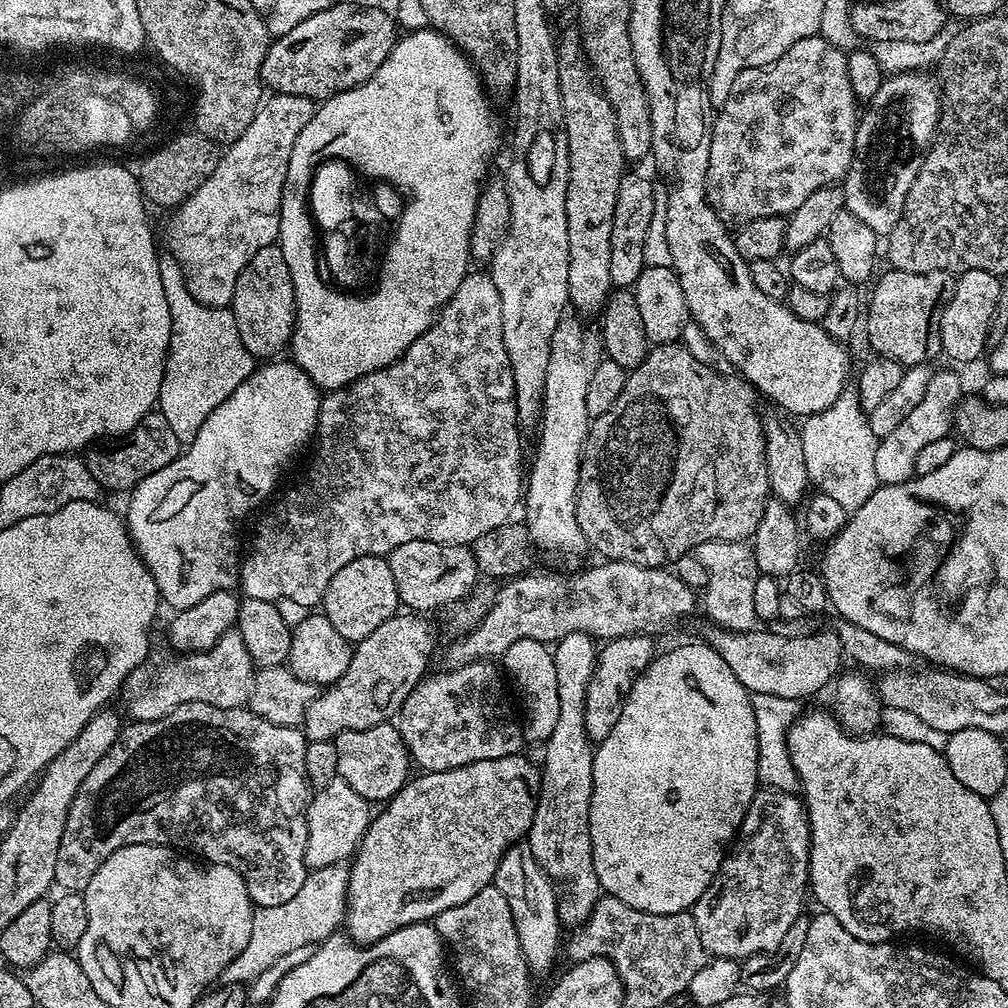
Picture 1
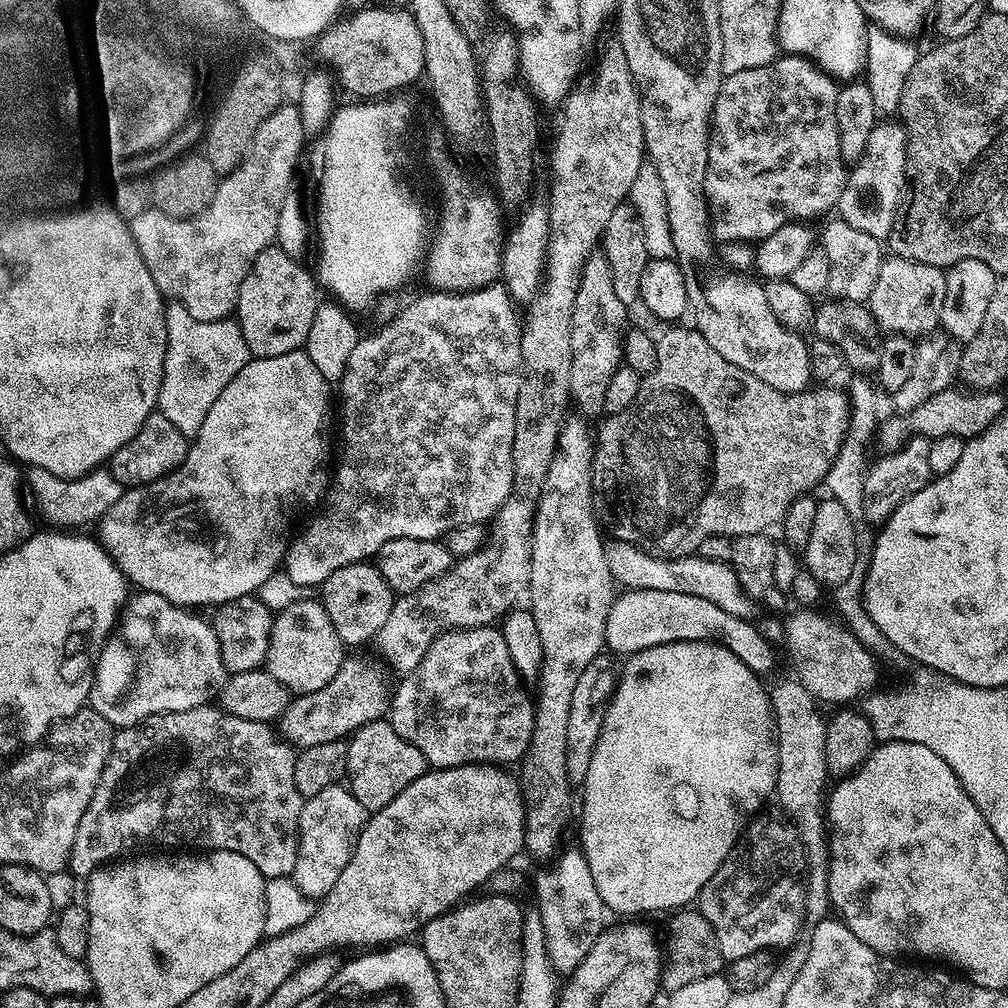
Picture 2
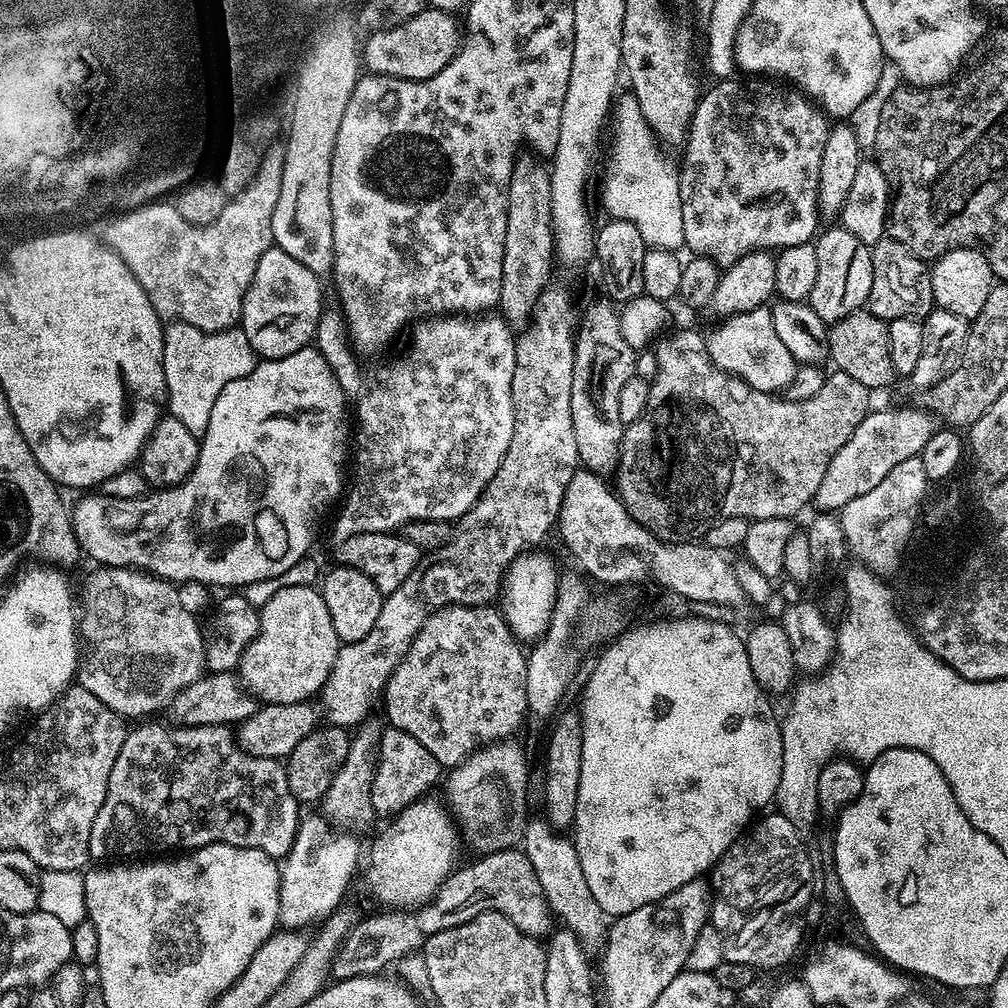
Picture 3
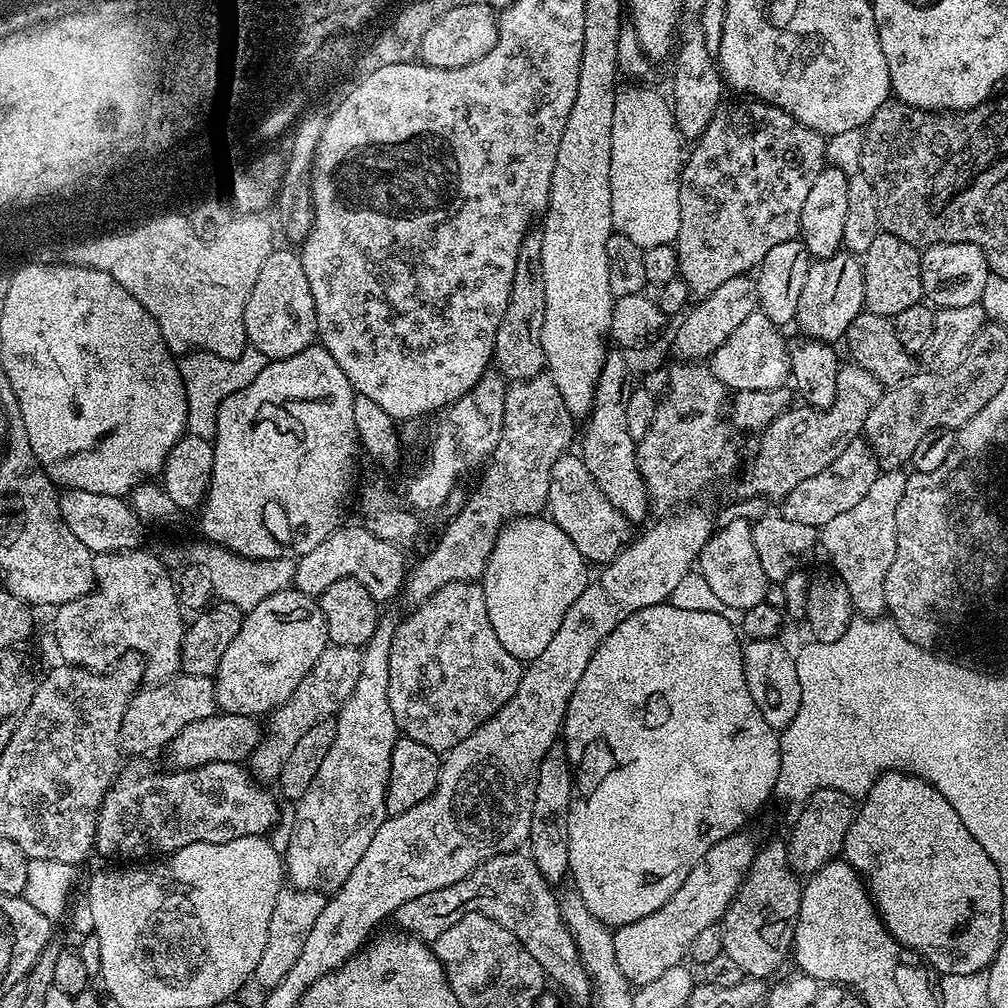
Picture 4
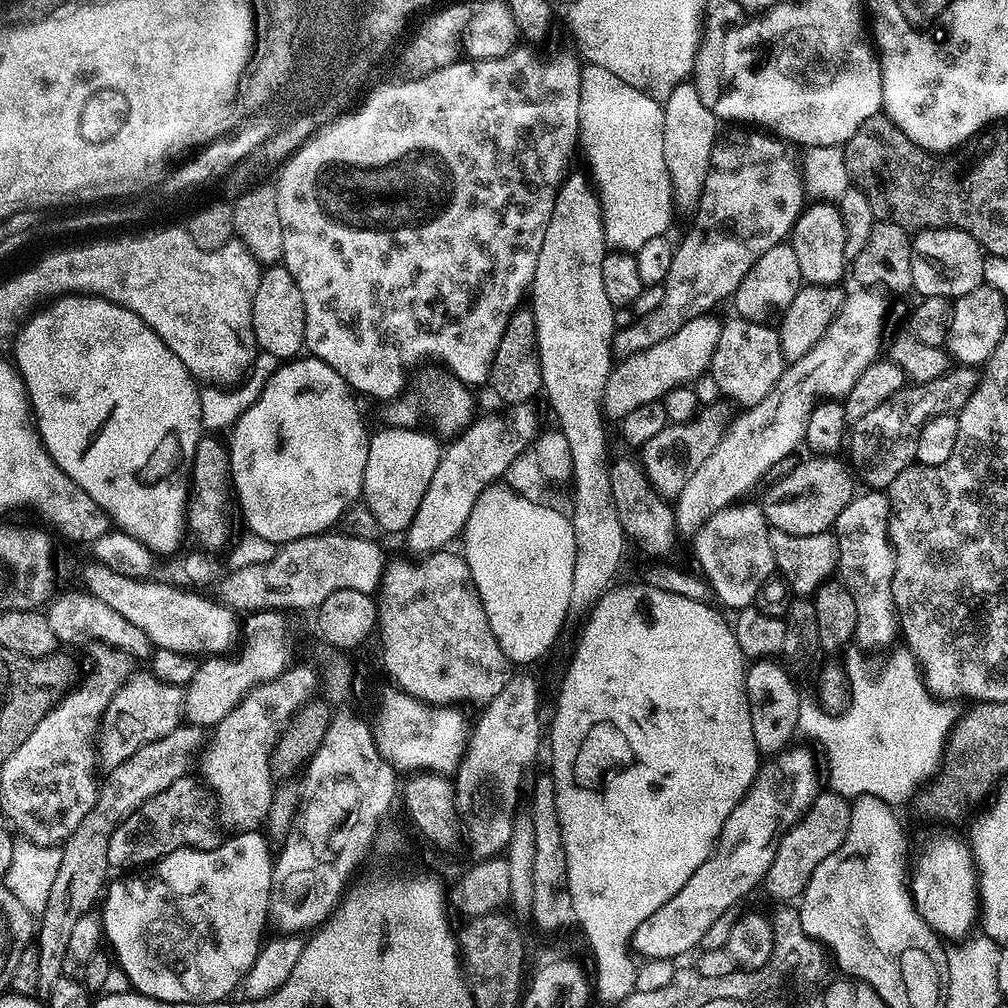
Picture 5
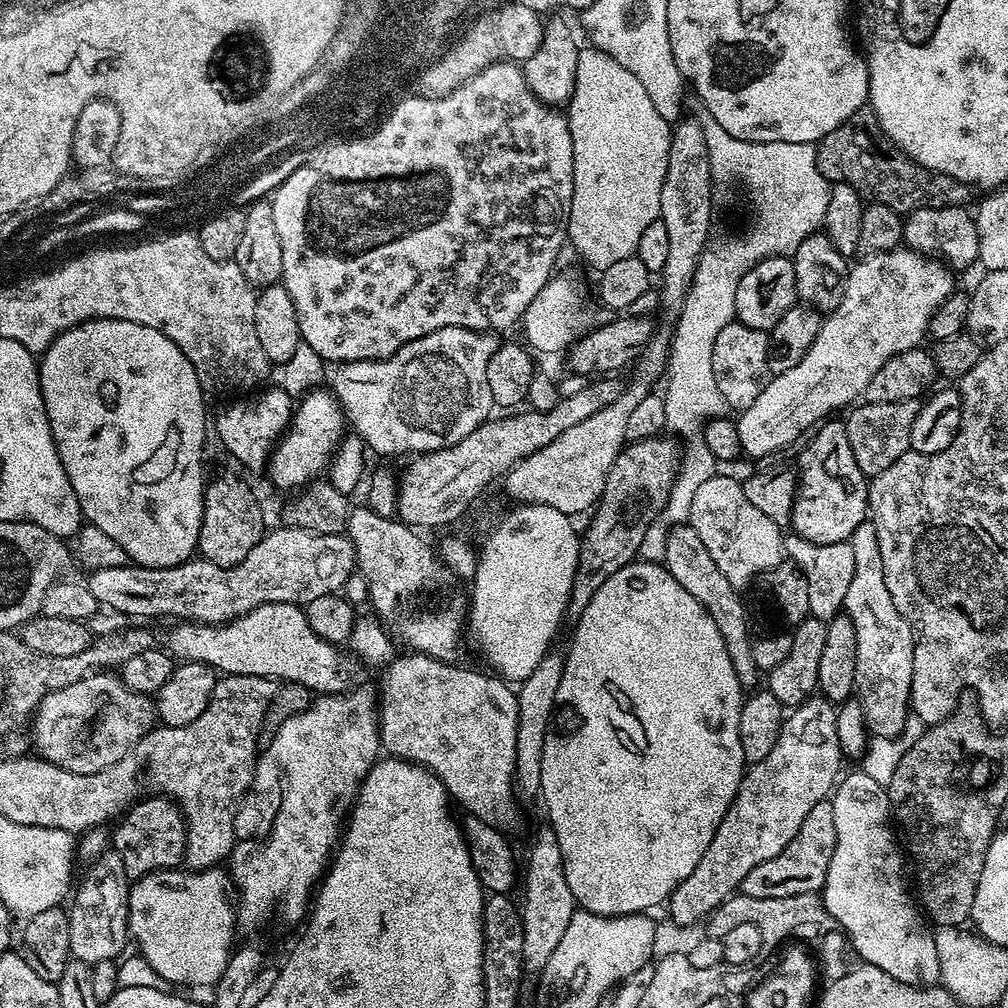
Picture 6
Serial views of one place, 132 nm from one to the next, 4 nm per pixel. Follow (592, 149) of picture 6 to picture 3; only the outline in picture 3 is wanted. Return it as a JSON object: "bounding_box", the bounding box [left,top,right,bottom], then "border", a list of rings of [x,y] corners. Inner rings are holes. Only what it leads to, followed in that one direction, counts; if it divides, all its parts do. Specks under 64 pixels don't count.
{"bounding_box":[604,90,685,250],"border":[[[624,90],[619,93],[618,101],[614,106],[614,120],[616,116],[616,161],[612,164],[612,170],[608,174],[608,182],[604,190],[604,208],[609,213],[607,214],[613,220],[625,220],[626,222],[634,222],[634,226],[638,226],[638,234],[642,234],[642,238],[648,243],[649,248],[667,248],[669,250],[680,250],[685,247],[684,231],[682,230],[682,202],[680,201],[680,177],[677,169],[671,168],[664,161],[664,156],[660,153],[662,149],[661,141],[658,139],[652,127],[646,122],[646,118],[642,114],[642,106],[638,106],[638,98],[631,90]]]}

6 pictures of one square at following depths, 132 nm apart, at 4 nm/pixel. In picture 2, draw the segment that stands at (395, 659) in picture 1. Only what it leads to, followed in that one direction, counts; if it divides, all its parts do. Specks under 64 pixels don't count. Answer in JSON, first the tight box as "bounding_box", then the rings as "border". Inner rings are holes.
{"bounding_box":[278,655,394,750],"border":[[[345,655],[338,674],[334,674],[334,678],[330,682],[326,682],[326,686],[322,686],[322,690],[305,692],[291,700],[286,711],[280,715],[278,721],[279,735],[287,740],[293,749],[299,750],[310,746],[322,746],[322,742],[343,740],[351,737],[352,733],[358,731],[362,726],[375,720],[385,719],[392,706],[394,691],[394,680],[391,680],[388,674],[390,674],[390,668],[383,659],[375,660],[372,656]]]}

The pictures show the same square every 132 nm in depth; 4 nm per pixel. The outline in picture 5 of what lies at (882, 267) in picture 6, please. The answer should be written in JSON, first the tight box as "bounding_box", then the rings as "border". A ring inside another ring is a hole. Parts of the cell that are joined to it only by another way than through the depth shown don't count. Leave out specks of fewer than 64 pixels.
{"bounding_box":[674,290,884,534],"border":[[[856,290],[853,294],[845,295],[844,304],[840,307],[840,312],[834,318],[834,322],[822,334],[822,338],[811,350],[809,350],[801,360],[793,360],[785,367],[782,378],[758,402],[753,408],[741,411],[740,417],[733,419],[729,423],[728,431],[723,438],[707,453],[704,461],[697,463],[691,474],[686,477],[680,495],[675,497],[674,511],[676,514],[677,529],[688,531],[688,534],[695,533],[696,530],[705,523],[716,511],[720,511],[728,505],[734,505],[744,496],[775,464],[780,464],[784,456],[788,456],[804,440],[804,431],[808,425],[808,419],[812,411],[816,409],[818,402],[825,400],[840,400],[847,396],[848,391],[858,382],[858,374],[866,370],[881,355],[880,335],[884,332],[884,312],[880,309],[880,304],[871,296],[871,291]]]}

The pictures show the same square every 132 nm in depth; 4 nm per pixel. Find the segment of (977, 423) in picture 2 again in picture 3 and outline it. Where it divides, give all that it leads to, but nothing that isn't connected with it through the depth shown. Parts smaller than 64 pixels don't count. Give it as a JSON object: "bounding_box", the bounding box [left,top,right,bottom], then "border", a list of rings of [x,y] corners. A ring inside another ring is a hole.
{"bounding_box":[815,406,938,510],"border":[[[889,406],[883,410],[869,411],[862,418],[858,430],[830,458],[830,466],[826,466],[826,474],[822,477],[822,486],[818,486],[815,507],[820,510],[839,510],[846,502],[854,502],[858,494],[867,494],[898,466],[898,462],[906,462],[906,458],[920,455],[922,446],[930,442],[938,427],[937,417],[927,408],[896,408]]]}

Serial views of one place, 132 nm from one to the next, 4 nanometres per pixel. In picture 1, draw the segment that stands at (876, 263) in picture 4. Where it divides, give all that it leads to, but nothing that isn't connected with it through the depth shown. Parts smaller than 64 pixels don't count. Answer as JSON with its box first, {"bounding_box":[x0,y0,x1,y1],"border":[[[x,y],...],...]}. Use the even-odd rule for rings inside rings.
{"bounding_box":[866,268,956,366],"border":[[[897,268],[887,271],[875,277],[872,301],[866,304],[871,351],[905,366],[928,364],[941,355],[940,313],[948,297],[954,294],[956,276],[951,272],[914,274]]]}

